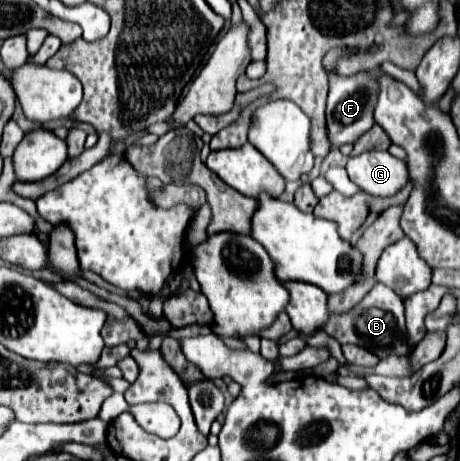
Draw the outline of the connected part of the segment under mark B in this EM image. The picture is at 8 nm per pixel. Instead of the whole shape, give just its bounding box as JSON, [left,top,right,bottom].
[323,283,411,359]

